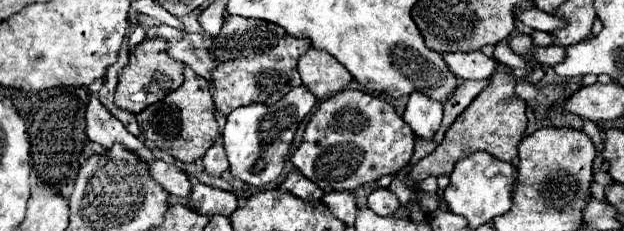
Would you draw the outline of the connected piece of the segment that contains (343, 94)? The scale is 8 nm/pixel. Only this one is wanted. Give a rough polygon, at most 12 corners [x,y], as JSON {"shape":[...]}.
{"shape":[[346,89],[320,103],[292,163],[352,191],[410,163],[390,103]]}

